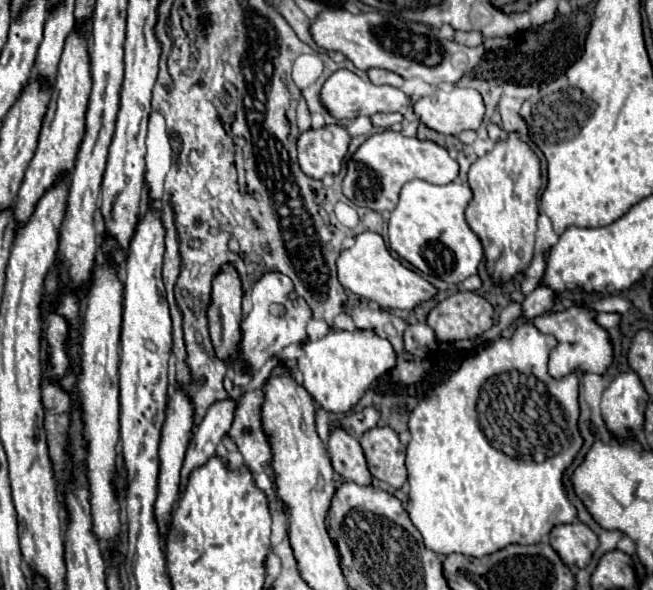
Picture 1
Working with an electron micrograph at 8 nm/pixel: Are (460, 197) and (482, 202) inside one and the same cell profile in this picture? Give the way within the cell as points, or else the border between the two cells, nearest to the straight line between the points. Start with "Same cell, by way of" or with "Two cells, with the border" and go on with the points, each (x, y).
Two cells, with the border (467, 184), (473, 191), (473, 199), (465, 210), (465, 218), (471, 230), (479, 236), (479, 240), (483, 243), (485, 259)

